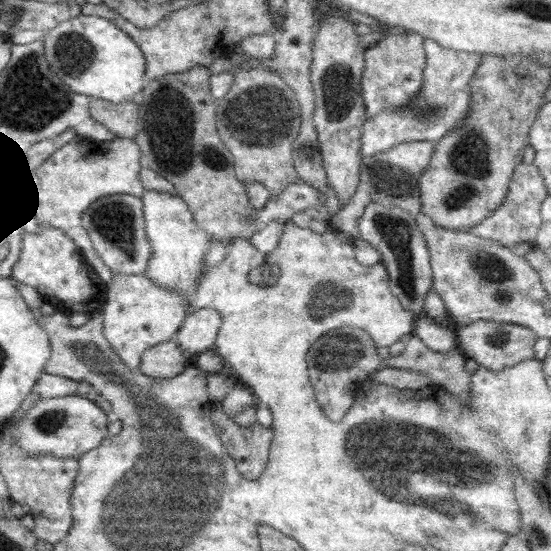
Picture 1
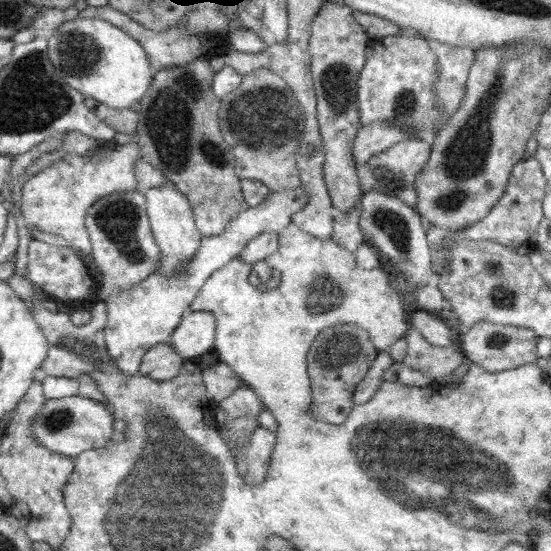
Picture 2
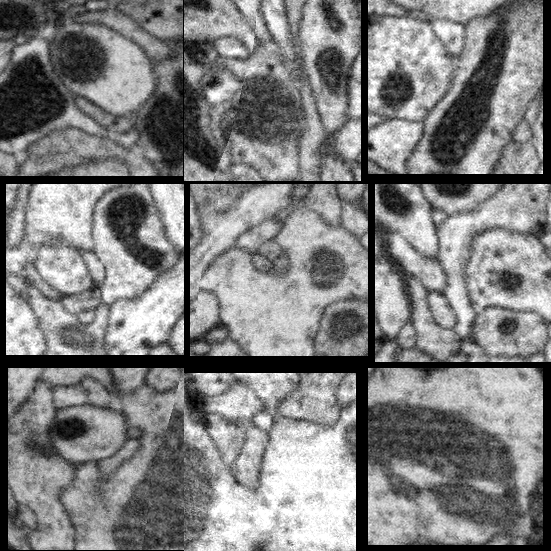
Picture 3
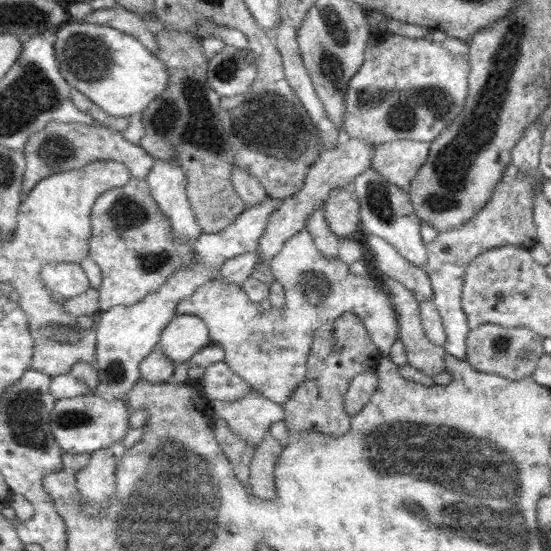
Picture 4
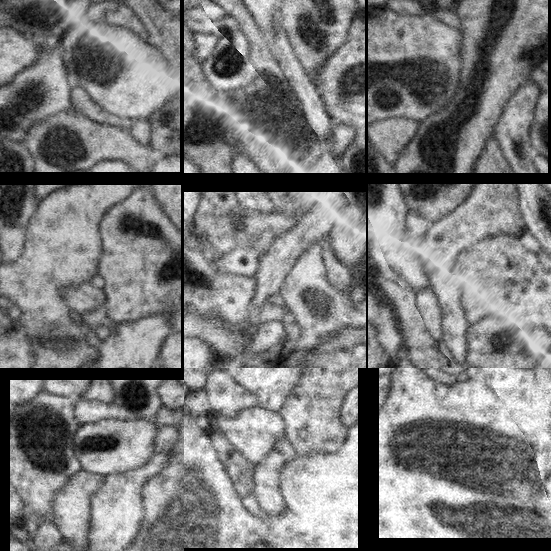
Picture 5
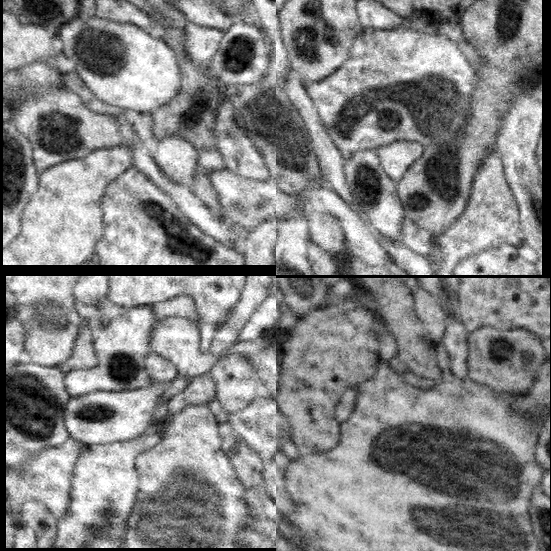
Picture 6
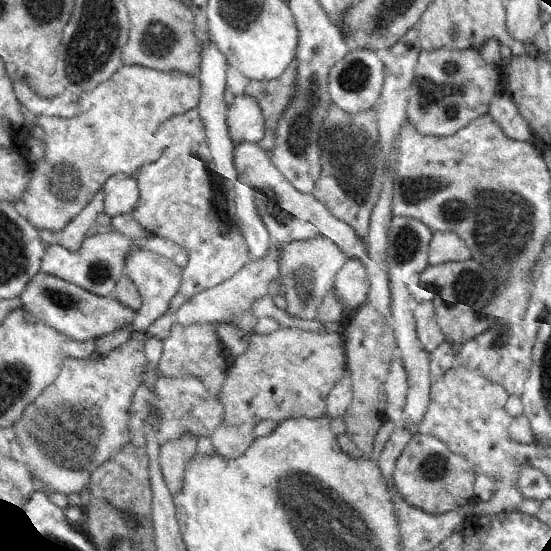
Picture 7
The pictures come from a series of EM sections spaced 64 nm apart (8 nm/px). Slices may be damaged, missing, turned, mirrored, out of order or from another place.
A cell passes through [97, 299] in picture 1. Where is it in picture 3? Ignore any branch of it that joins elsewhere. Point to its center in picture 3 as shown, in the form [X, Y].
[63, 268]

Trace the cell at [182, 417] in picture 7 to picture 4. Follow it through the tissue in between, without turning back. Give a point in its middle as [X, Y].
[251, 417]

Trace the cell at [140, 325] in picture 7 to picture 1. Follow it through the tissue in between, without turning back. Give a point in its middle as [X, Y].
[199, 333]

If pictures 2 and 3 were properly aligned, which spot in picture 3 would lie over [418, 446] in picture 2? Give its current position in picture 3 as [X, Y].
[412, 429]

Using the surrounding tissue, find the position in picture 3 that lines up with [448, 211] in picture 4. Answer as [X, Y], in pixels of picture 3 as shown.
[456, 195]

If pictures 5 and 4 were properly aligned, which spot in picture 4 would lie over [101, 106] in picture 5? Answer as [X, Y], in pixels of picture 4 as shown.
[95, 106]

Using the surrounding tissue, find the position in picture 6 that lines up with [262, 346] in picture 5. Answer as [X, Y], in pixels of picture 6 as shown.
[260, 323]

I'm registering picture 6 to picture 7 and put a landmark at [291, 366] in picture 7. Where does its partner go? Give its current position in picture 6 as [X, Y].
[327, 346]

